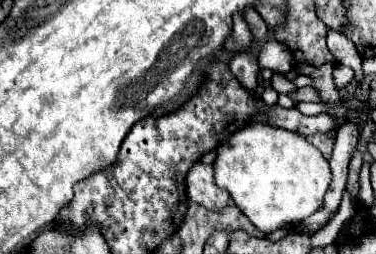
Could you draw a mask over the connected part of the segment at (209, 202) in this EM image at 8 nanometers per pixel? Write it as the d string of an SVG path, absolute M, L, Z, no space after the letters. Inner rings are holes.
M195 163L187 173L187 197L207 209L223 209L229 203L229 191L221 189L213 177L213 165Z

